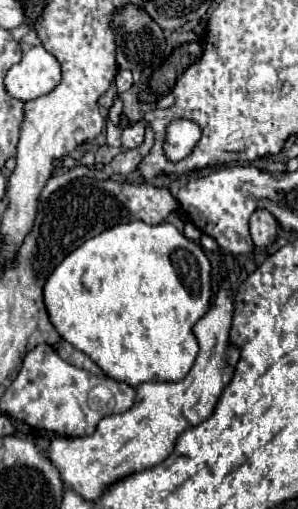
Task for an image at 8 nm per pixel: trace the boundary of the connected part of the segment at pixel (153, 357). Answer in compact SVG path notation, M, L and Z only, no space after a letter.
M131 221L131 223L115 225L103 233L87 239L81 247L77 247L71 255L67 255L63 259L63 263L49 275L49 279L43 287L43 299L45 299L49 319L51 319L53 327L57 329L57 333L67 343L71 343L75 349L89 355L107 377L127 383L131 387L139 387L141 383L147 383L147 381L177 383L189 373L189 369L193 367L193 361L197 357L197 351L199 351L197 341L193 337L193 325L205 315L205 311L209 309L209 303L211 303L211 265L209 265L209 259L205 257L205 251L195 241L181 235L171 223L163 221L159 225L145 225L141 221Z

